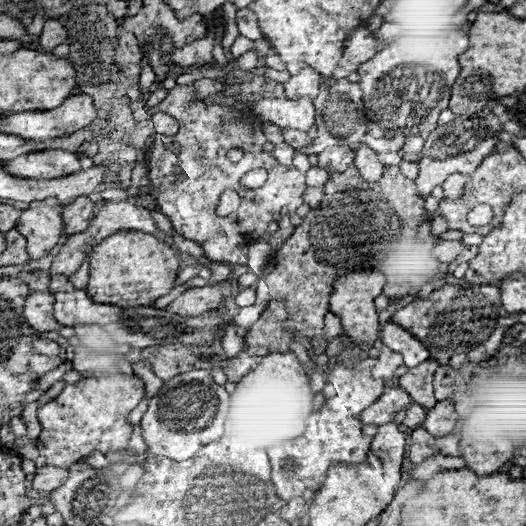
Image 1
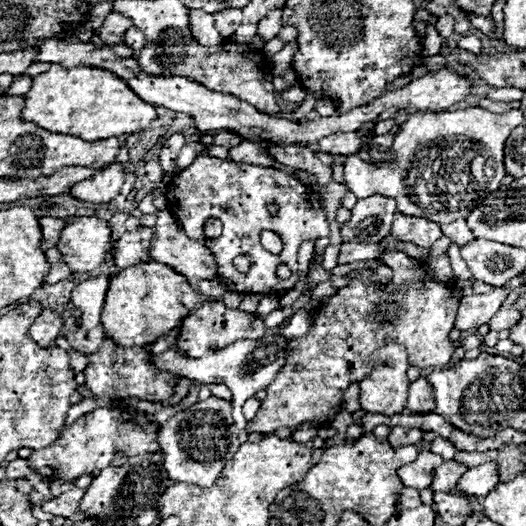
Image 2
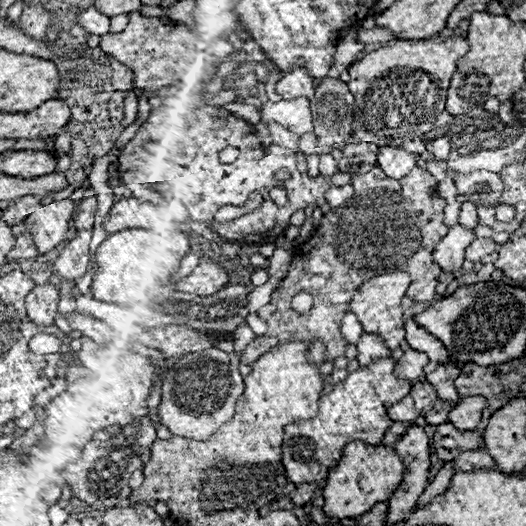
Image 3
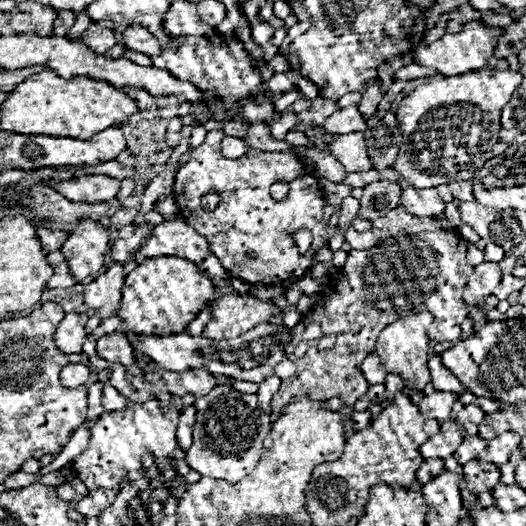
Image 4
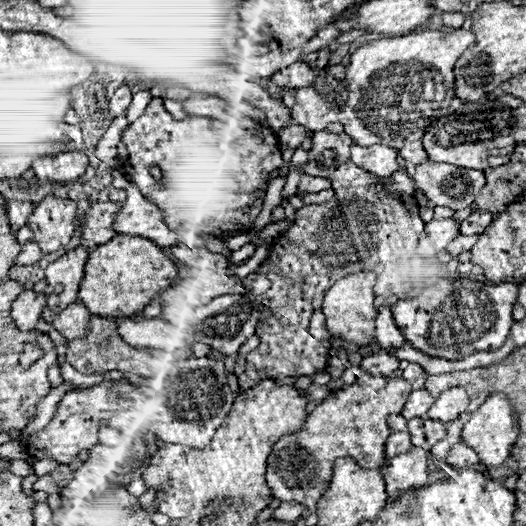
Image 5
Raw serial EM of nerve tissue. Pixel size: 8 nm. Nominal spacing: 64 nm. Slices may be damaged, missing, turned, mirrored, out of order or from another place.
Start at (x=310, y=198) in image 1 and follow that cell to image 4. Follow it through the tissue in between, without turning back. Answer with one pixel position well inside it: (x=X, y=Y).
(x=361, y=240)

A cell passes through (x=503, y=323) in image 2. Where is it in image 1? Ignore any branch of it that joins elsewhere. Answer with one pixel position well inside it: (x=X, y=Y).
(x=446, y=251)

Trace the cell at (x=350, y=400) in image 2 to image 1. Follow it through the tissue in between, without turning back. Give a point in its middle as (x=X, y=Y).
(x=333, y=328)

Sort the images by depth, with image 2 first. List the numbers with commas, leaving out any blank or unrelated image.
2, 5, 4, 3, 1

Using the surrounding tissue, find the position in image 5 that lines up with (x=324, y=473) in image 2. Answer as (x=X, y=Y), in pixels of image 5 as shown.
(x=317, y=423)

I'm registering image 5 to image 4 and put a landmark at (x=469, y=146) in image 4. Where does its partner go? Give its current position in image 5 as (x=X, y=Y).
(x=421, y=104)

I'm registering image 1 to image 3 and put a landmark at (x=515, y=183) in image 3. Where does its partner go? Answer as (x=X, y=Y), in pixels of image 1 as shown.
(x=490, y=184)

